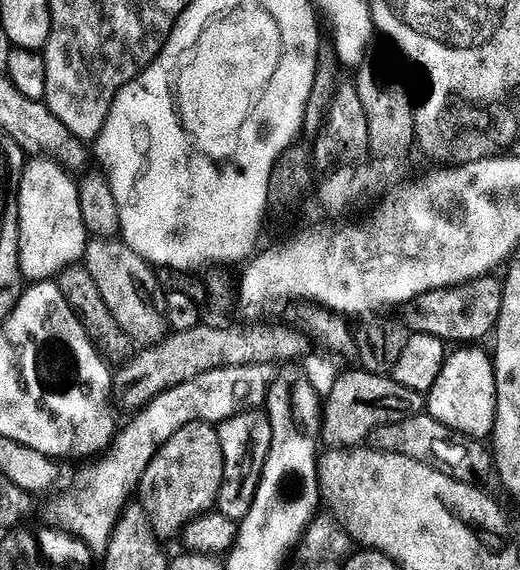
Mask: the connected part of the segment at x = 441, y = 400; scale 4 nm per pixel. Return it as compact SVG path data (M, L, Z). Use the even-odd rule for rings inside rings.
M465 346L454 354L446 355L443 370L439 370L439 378L435 378L435 386L427 393L427 412L443 426L447 426L460 436L484 441L492 437L493 427L496 422L496 374L494 372L494 361L490 353L484 352L481 346Z

